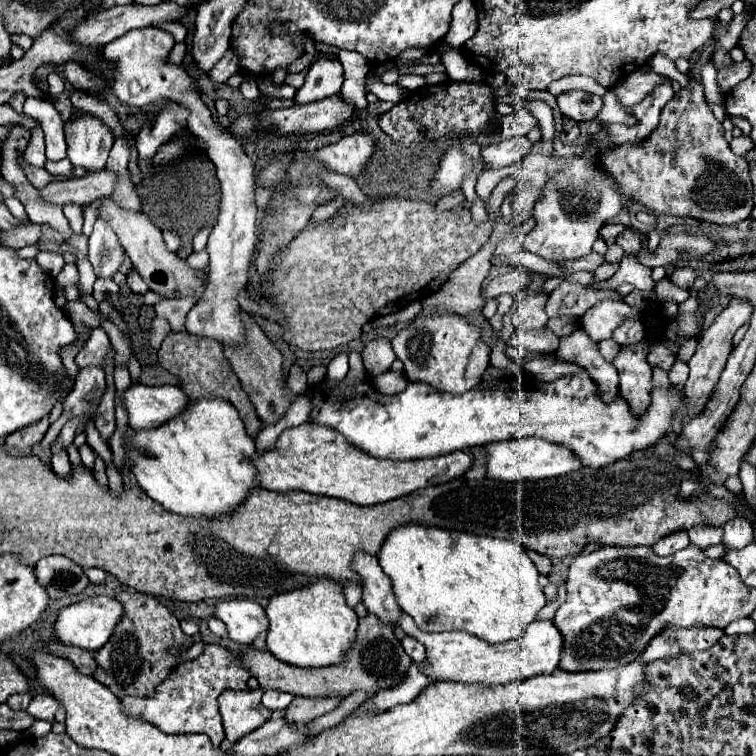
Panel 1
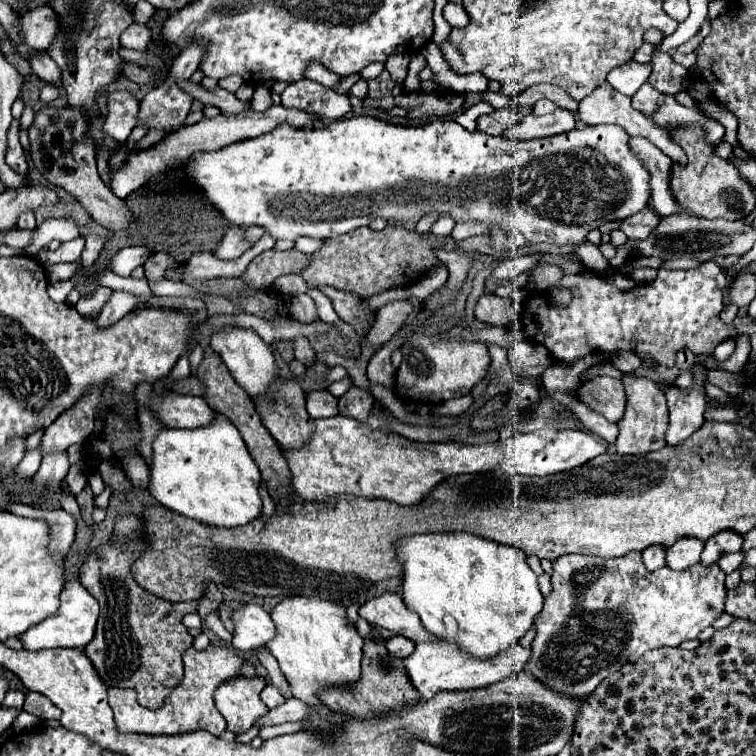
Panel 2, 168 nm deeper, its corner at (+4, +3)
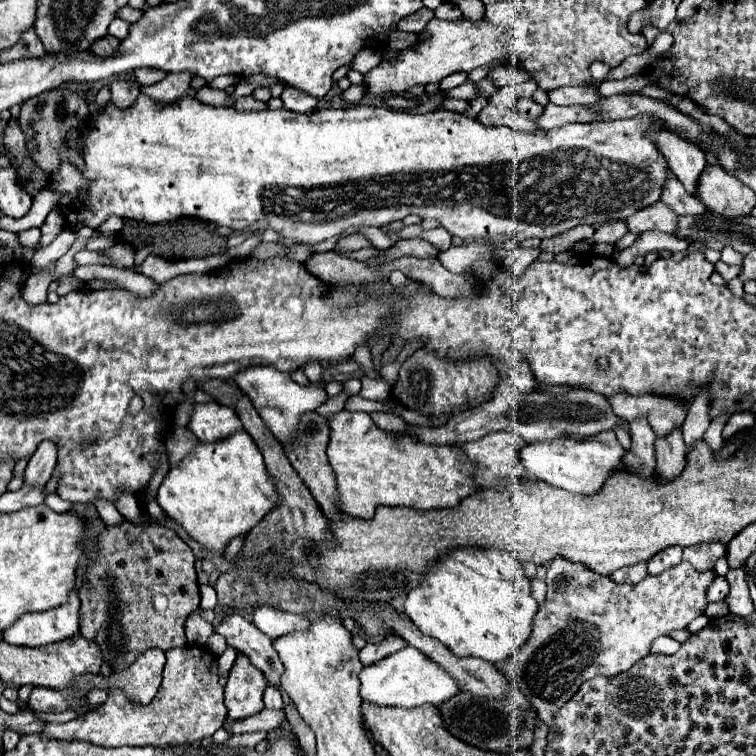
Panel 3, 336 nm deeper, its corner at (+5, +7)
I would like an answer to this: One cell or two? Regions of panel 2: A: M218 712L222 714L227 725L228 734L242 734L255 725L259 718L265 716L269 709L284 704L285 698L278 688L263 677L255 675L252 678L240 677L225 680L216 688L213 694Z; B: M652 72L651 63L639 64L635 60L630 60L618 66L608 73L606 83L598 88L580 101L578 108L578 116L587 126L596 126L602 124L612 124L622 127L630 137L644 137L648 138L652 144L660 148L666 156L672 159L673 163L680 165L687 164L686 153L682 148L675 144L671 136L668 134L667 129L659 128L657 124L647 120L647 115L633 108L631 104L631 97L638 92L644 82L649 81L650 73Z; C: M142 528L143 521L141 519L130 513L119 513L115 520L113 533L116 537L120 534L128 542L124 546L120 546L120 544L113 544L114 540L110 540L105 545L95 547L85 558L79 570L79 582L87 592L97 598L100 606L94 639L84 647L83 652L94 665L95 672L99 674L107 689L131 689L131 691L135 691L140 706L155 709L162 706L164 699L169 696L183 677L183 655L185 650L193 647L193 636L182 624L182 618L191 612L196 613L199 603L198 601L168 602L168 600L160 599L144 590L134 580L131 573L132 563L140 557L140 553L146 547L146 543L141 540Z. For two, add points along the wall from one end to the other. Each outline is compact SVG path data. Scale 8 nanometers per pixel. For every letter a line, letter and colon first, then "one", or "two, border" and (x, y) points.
A: two, border (268, 682), (259, 693), (261, 701), (268, 709)
B: two, border (606, 83), (609, 82), (621, 93), (630, 97)
C: one

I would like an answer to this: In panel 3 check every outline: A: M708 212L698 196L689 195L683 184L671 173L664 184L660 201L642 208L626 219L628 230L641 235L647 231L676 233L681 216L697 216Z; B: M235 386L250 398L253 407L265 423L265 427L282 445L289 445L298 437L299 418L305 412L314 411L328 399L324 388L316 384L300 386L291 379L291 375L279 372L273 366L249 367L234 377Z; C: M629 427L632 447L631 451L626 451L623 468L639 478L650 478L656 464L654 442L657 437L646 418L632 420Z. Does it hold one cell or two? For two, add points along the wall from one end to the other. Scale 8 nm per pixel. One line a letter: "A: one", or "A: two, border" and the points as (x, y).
A: two, border (660, 201), (663, 201), (680, 216)
B: one
C: one

